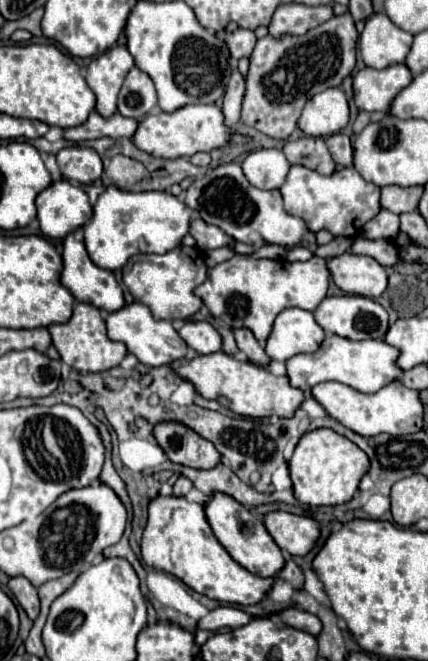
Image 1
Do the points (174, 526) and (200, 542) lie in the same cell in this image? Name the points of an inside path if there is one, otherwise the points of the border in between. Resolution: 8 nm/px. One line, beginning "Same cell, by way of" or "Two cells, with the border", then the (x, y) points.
Same cell, by way of (196, 539)

